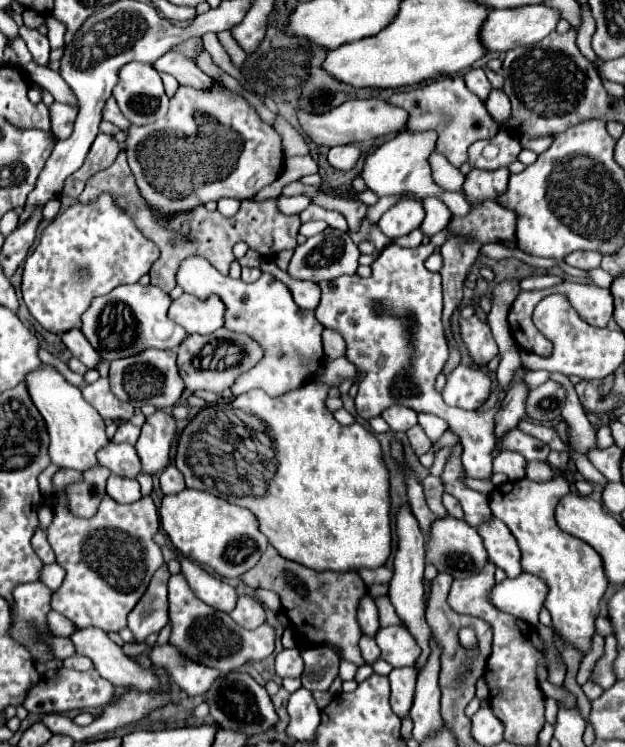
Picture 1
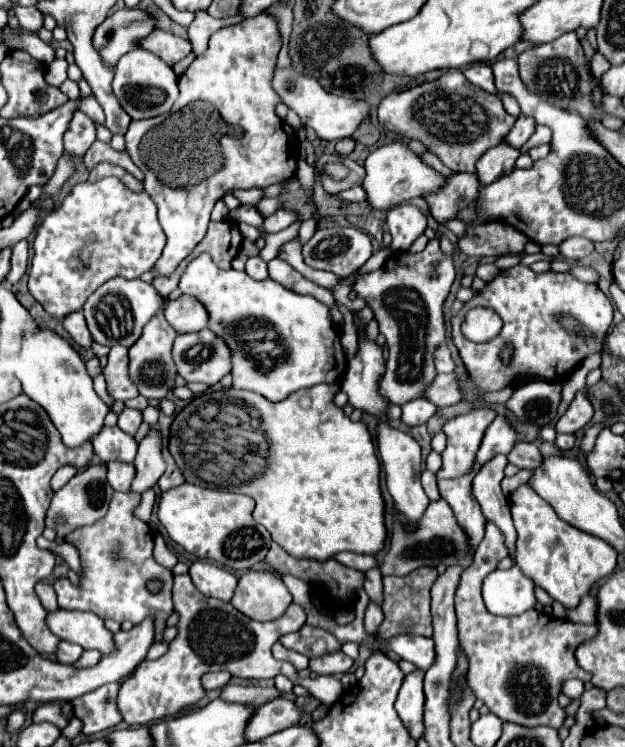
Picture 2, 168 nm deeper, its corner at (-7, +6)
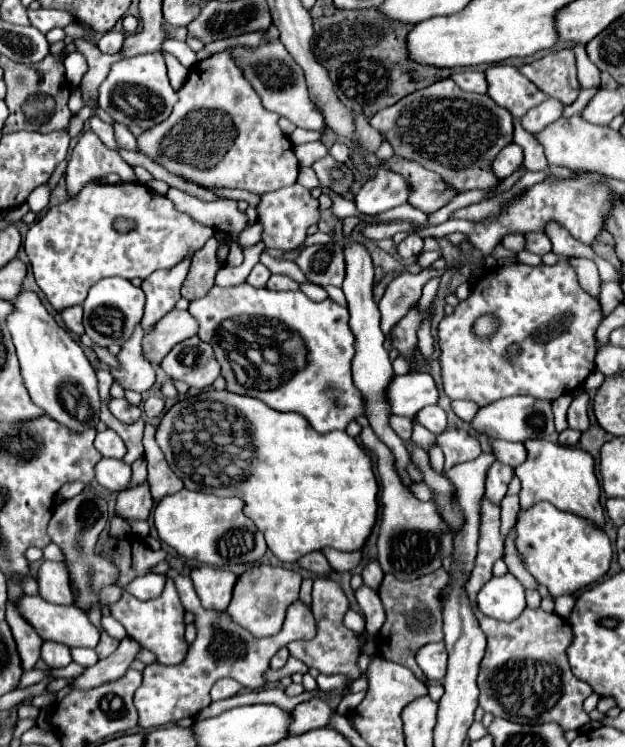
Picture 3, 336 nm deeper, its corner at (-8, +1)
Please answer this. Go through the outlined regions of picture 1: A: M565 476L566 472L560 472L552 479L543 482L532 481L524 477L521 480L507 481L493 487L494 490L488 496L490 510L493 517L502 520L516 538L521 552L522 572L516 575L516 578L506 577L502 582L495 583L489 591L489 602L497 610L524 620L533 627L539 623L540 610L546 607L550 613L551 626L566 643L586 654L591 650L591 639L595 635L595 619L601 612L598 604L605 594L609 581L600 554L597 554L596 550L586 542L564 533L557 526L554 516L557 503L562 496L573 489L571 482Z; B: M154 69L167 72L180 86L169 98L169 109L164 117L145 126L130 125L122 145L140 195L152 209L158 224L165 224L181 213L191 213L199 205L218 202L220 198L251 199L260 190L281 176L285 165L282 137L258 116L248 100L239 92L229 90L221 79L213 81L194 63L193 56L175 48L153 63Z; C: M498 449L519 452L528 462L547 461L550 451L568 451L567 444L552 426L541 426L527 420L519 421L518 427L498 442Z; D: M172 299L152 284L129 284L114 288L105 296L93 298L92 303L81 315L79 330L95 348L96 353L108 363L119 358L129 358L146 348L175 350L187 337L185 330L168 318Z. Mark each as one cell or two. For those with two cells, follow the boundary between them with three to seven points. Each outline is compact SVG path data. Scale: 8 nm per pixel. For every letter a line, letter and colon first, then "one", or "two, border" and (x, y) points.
A: two, border (522, 571), (533, 573), (543, 581), (546, 586), (543, 599), (544, 606)
B: two, border (213, 81), (210, 86), (200, 89), (192, 85), (180, 85)
C: two, border (517, 428), (534, 435), (543, 441), (550, 450)
D: one

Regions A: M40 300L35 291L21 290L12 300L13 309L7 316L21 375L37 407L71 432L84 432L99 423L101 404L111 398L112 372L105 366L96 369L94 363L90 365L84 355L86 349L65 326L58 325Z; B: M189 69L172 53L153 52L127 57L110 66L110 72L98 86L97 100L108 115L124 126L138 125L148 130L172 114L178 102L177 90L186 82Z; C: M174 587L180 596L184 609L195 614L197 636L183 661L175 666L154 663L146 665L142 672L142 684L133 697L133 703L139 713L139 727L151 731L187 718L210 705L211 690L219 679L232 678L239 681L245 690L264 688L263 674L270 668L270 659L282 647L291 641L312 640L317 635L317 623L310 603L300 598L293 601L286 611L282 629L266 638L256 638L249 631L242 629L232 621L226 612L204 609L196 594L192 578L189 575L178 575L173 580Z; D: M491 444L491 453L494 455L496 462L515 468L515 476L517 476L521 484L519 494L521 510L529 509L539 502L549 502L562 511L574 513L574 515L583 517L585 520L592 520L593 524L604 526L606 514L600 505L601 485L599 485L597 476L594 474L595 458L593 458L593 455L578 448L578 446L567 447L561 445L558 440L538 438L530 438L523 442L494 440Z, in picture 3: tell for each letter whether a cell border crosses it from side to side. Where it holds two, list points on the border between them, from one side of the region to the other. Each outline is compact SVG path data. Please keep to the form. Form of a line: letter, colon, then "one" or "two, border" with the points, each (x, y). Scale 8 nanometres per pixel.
A: two, border (97, 369), (98, 395), (102, 402)
B: two, border (163, 52), (162, 56), (167, 77), (176, 90)
C: one
D: two, border (523, 441), (526, 456), (515, 468)

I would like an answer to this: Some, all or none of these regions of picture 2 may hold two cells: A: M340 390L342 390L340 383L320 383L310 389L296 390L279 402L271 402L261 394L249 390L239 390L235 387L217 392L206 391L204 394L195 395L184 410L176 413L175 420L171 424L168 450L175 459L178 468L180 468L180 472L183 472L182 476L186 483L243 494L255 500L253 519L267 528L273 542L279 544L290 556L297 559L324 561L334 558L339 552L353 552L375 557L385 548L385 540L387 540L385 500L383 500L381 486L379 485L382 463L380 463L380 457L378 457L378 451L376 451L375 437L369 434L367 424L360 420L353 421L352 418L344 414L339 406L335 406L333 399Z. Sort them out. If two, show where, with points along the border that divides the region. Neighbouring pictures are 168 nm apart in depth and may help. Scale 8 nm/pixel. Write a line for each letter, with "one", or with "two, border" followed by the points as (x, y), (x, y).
A: one

